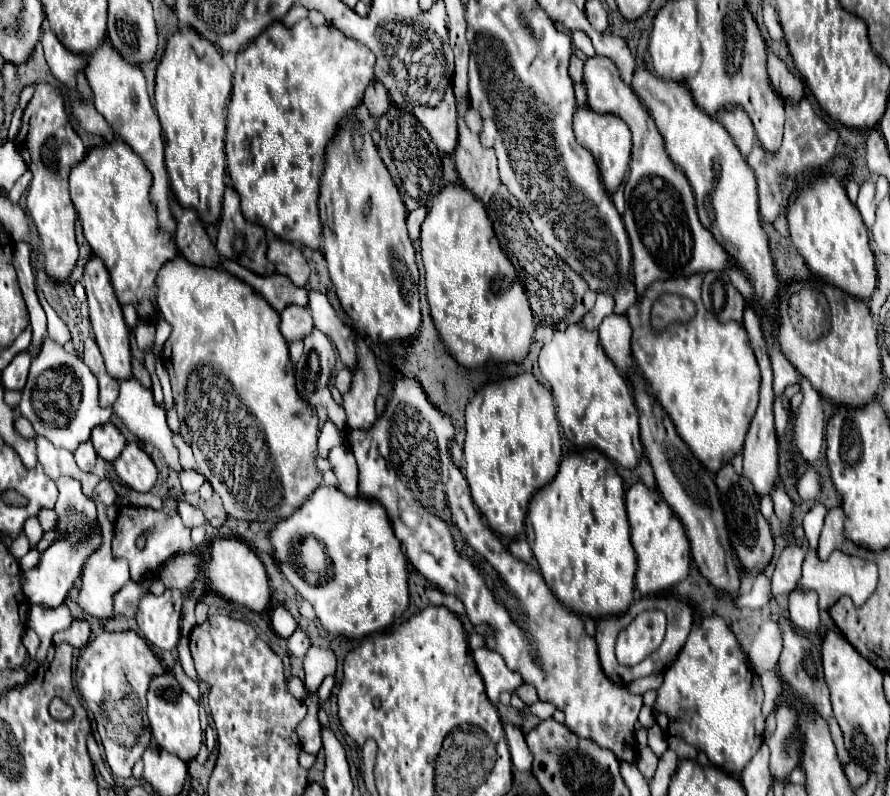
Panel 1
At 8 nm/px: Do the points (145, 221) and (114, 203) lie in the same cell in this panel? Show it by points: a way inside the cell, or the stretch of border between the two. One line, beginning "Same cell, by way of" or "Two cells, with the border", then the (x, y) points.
Same cell, by way of (131, 207)

